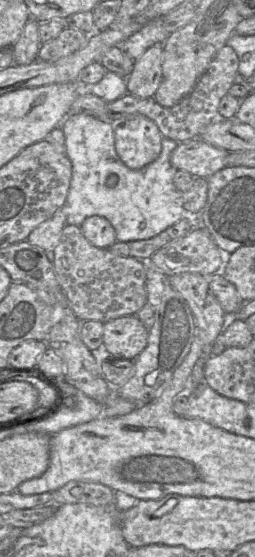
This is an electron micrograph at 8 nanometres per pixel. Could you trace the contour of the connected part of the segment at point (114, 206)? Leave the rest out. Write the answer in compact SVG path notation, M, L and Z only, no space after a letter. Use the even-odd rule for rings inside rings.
M80 113L66 117L60 125L65 137L65 153L72 165L72 176L65 204L60 208L66 215L66 223L81 226L90 216L107 218L120 242L146 240L157 236L186 216L182 205L182 194L176 190L173 177L177 172L170 162L171 154L179 144L163 138L159 157L140 170L132 170L118 157L115 150L113 124L104 122L96 116Z

